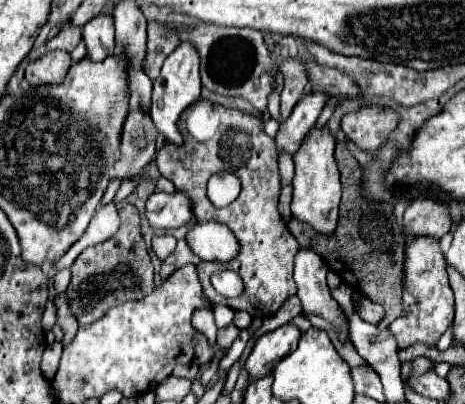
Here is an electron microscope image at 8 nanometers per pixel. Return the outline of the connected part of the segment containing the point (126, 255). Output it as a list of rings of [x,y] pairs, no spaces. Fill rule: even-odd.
[[[121,207],[119,209],[121,227],[119,231],[99,245],[91,245],[81,251],[81,255],[71,265],[71,283],[67,289],[67,301],[71,313],[79,321],[79,325],[91,325],[101,319],[113,301],[125,303],[125,293],[131,293],[131,299],[143,299],[155,287],[153,281],[153,265],[147,253],[145,241],[139,231],[139,213],[135,207]],[[125,281],[131,281],[131,291]]]

